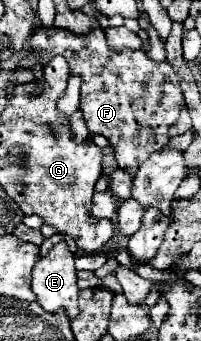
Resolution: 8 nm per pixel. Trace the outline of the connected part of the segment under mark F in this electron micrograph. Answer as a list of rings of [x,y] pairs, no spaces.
[[[43,26],[35,28],[33,38],[31,38],[31,54],[27,54],[19,62],[19,68],[33,68],[35,64],[47,66],[49,60],[53,60],[55,56],[63,56],[67,60],[69,74],[81,76],[81,104],[79,106],[81,106],[83,120],[85,120],[89,132],[105,136],[115,150],[115,160],[117,160],[119,168],[123,168],[129,176],[135,176],[137,168],[149,158],[149,154],[167,146],[167,142],[169,142],[167,130],[177,120],[181,108],[185,106],[183,92],[181,92],[175,70],[167,62],[149,60],[143,50],[111,48],[107,44],[105,32],[99,26],[91,28],[87,34],[73,34],[73,32],[43,28]]]

